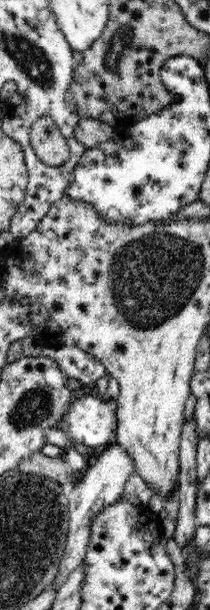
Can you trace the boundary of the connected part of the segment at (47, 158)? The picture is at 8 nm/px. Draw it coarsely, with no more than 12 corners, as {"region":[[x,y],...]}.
{"region":[[50,115],[32,123],[30,143],[50,167],[70,159]]}

